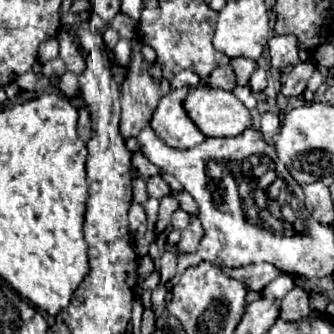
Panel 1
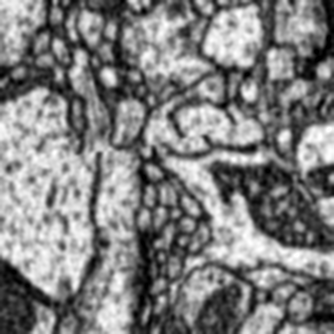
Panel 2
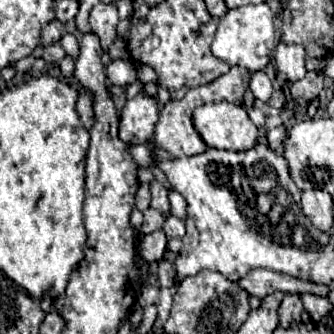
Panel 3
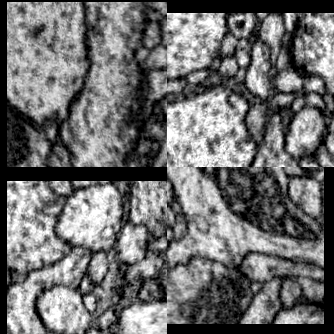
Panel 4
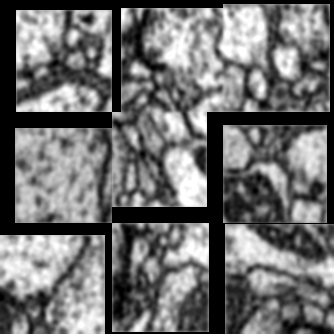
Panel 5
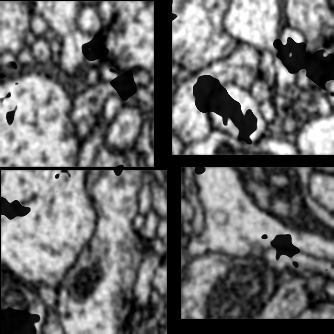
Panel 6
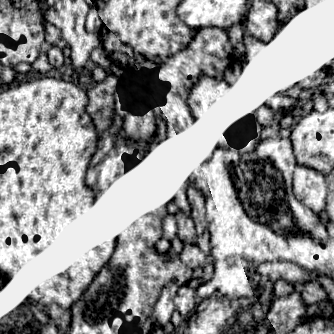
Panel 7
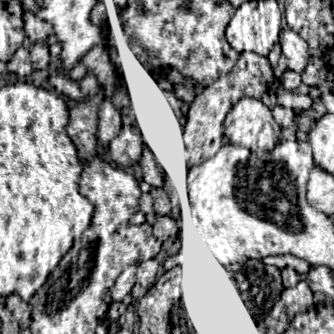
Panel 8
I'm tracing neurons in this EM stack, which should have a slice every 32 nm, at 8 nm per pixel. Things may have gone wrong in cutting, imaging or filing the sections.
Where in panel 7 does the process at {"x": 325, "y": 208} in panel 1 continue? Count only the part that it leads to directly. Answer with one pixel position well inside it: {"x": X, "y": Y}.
{"x": 310, "y": 188}

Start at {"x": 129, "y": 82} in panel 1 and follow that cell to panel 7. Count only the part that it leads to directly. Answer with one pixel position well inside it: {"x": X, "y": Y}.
{"x": 140, "y": 126}

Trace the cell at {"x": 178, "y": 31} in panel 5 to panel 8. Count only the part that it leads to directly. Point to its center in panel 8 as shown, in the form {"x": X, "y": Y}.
{"x": 176, "y": 27}

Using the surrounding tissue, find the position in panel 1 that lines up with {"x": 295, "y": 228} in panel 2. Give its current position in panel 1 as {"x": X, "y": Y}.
{"x": 282, "y": 217}

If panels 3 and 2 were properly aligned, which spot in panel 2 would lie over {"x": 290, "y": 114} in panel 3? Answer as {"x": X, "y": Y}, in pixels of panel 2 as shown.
{"x": 301, "y": 115}

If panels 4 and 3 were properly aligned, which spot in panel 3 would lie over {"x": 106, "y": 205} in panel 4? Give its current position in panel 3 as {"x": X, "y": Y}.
{"x": 256, "y": 23}

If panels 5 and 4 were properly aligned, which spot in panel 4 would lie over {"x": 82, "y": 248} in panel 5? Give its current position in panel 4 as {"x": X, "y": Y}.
{"x": 89, "y": 68}

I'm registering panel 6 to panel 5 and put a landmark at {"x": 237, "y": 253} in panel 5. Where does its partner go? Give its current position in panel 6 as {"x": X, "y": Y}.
{"x": 250, "y": 237}

